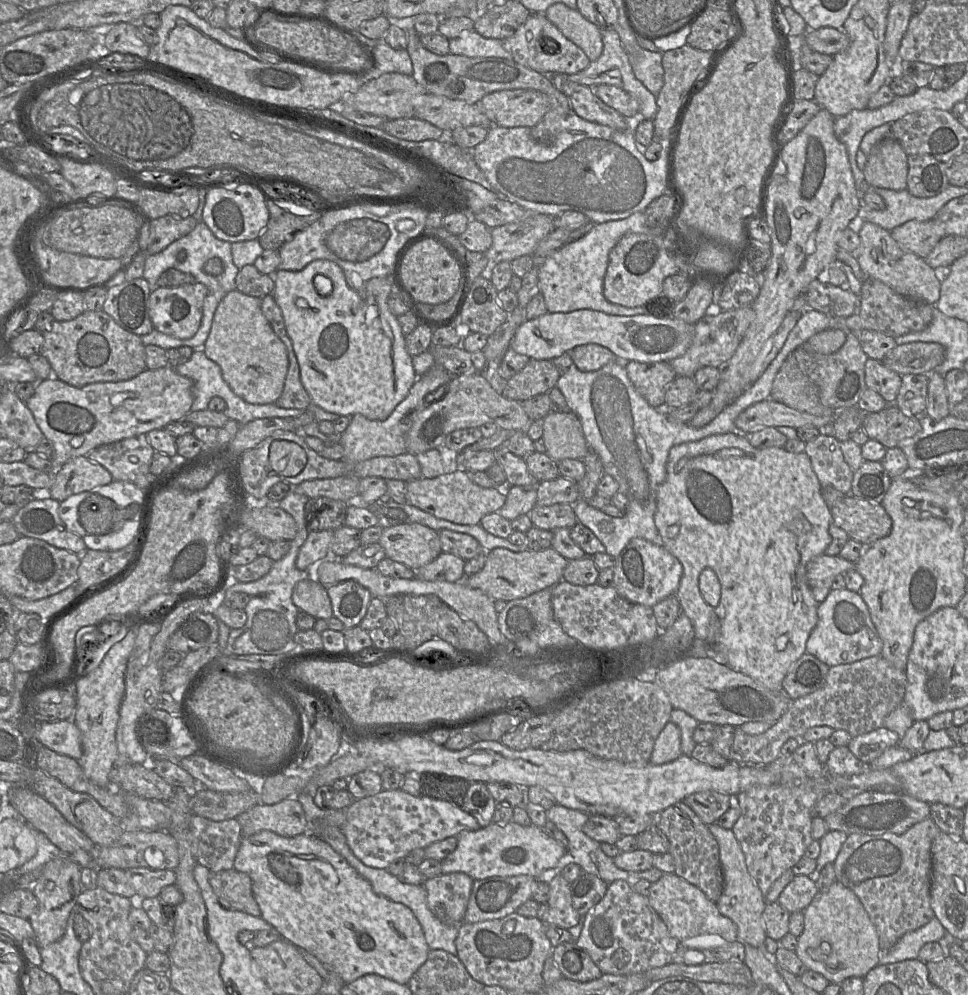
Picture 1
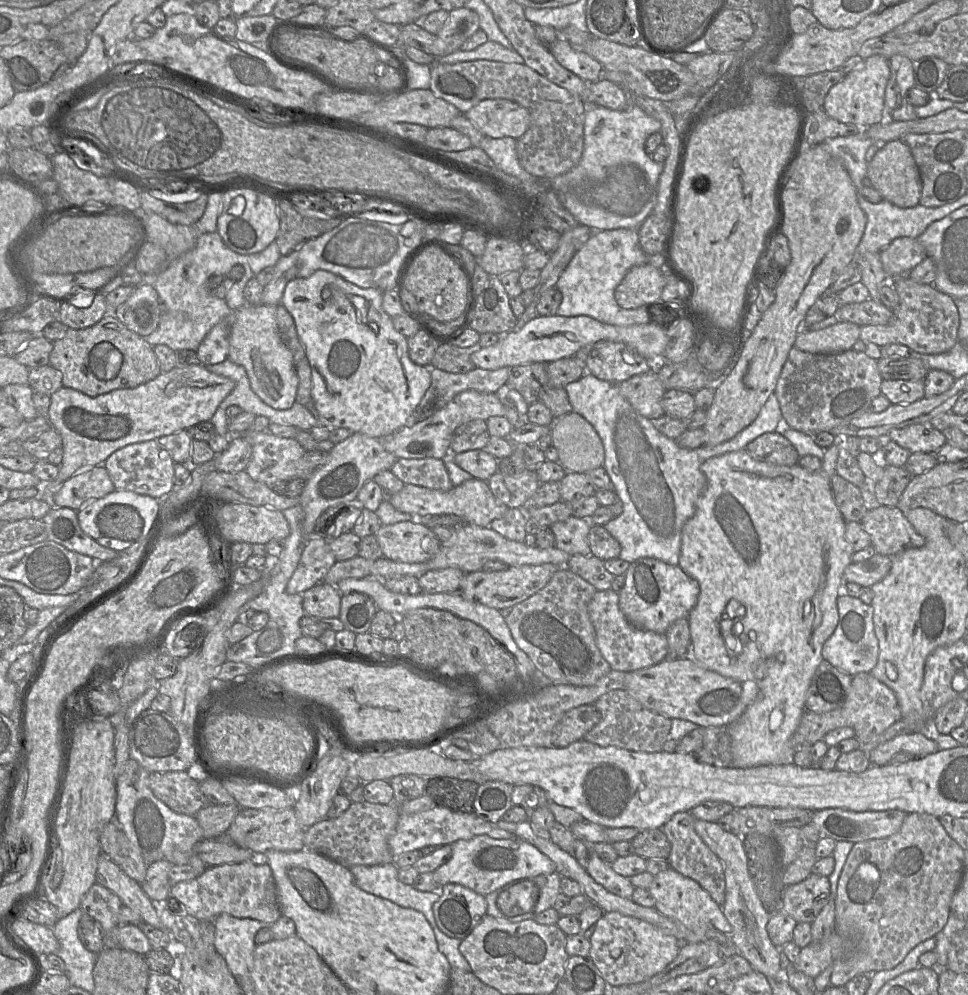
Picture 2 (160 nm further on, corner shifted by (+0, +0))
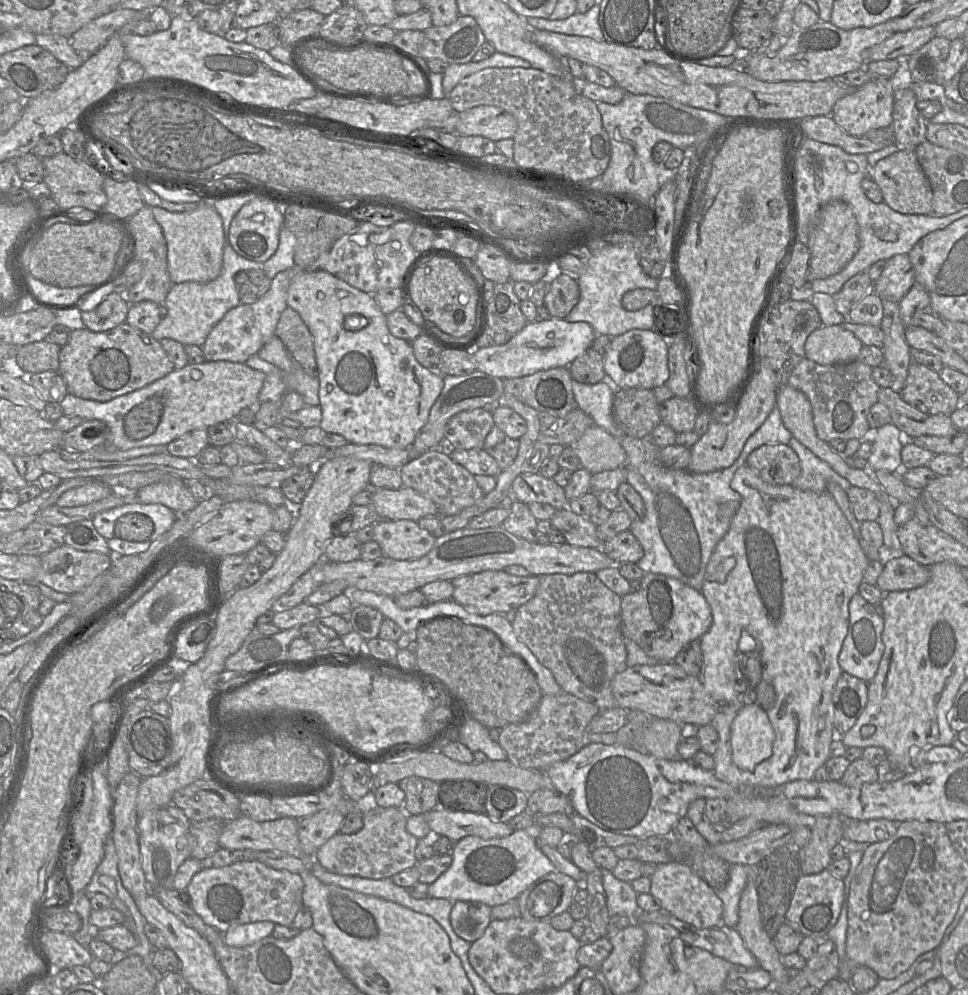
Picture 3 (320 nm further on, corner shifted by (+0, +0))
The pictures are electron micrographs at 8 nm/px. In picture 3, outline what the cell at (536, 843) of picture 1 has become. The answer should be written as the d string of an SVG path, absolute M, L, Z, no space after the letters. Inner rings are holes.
M517 830L502 838L466 836L455 843L452 864L429 885L428 897L476 901L494 907L515 900L533 882L555 871L530 830Z

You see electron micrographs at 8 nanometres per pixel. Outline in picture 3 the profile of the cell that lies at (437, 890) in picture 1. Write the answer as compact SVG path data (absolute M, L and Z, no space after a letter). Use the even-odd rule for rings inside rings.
M455 901L450 913L454 932L470 943L479 939L492 921L491 907L476 901Z

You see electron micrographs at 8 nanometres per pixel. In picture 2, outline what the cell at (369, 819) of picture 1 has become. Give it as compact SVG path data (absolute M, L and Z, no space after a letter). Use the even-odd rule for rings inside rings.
M447 807L435 808L414 814L400 814L394 834L389 838L393 857L405 852L418 850L430 845L451 845L458 840L468 840L474 836L488 835L495 839L522 841L511 832L503 830L496 823L485 820L475 813L455 812Z

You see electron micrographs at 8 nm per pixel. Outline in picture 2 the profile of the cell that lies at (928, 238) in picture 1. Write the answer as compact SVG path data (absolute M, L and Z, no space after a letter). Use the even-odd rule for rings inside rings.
M900 237L880 252L880 261L888 277L903 277L908 276L926 256L925 248L917 239Z

